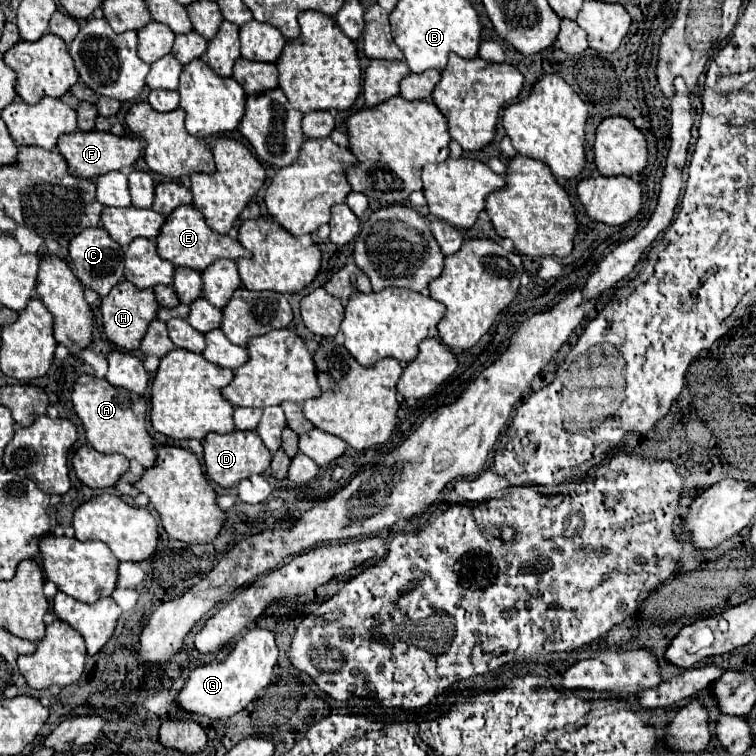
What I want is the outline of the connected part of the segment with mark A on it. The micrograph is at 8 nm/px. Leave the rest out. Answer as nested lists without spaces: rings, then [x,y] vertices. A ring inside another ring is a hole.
[[[79,375],[73,385],[71,401],[85,427],[87,443],[93,449],[99,453],[121,453],[127,459],[137,459],[143,467],[151,467],[155,463],[155,445],[145,429],[147,403],[141,395],[123,387],[113,387],[105,379],[93,375]]]

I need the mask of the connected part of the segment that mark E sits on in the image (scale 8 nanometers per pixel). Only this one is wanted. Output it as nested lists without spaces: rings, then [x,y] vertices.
[[[181,205],[179,209],[175,209],[173,213],[169,213],[165,225],[161,227],[157,239],[157,253],[171,261],[173,265],[181,265],[181,267],[191,267],[197,271],[203,271],[207,265],[211,265],[215,259],[239,259],[239,257],[251,257],[251,253],[237,241],[231,239],[229,235],[221,235],[215,233],[207,227],[203,215],[193,207],[193,205]]]

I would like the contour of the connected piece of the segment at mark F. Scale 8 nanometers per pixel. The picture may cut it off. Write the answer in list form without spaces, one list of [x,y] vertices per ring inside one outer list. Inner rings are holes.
[[[73,131],[59,137],[57,149],[65,157],[67,169],[71,175],[81,177],[81,179],[95,179],[103,173],[131,167],[137,161],[137,157],[143,153],[145,143],[137,137],[119,137],[119,135],[103,133],[103,131]]]

